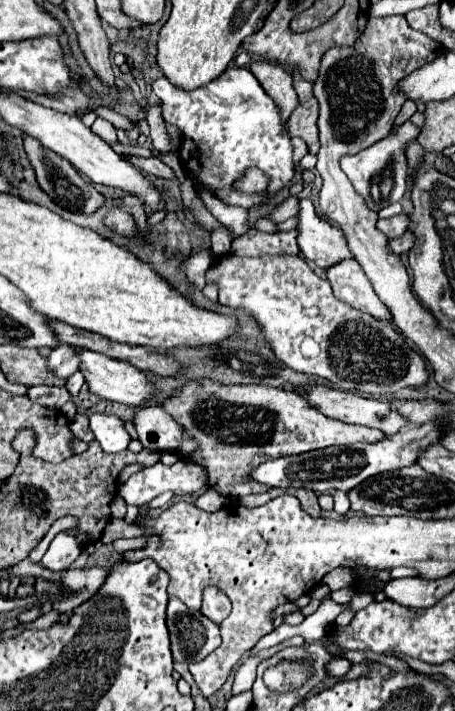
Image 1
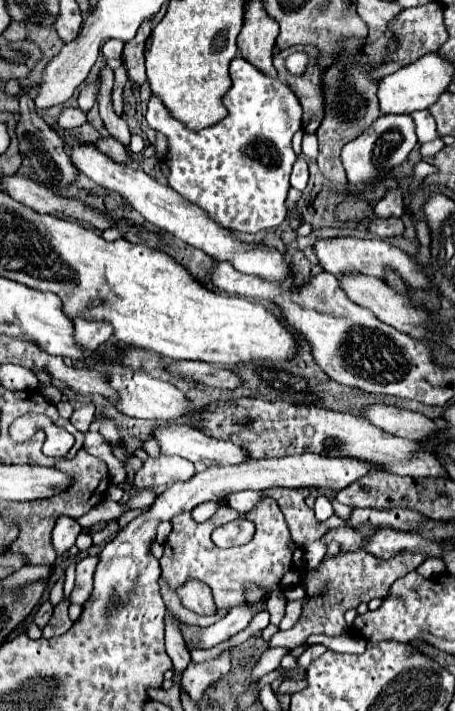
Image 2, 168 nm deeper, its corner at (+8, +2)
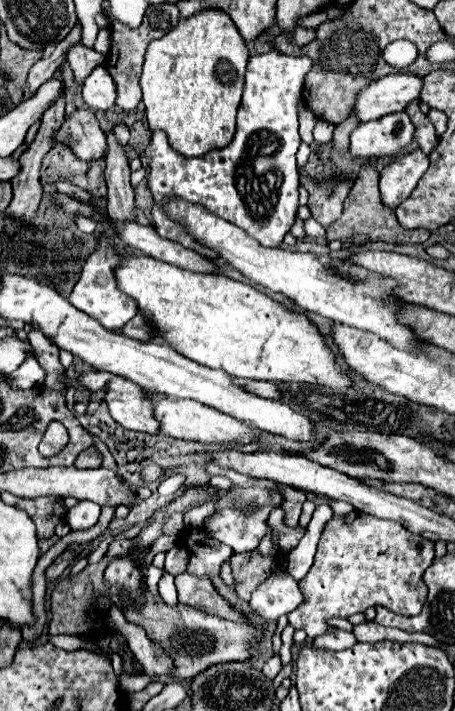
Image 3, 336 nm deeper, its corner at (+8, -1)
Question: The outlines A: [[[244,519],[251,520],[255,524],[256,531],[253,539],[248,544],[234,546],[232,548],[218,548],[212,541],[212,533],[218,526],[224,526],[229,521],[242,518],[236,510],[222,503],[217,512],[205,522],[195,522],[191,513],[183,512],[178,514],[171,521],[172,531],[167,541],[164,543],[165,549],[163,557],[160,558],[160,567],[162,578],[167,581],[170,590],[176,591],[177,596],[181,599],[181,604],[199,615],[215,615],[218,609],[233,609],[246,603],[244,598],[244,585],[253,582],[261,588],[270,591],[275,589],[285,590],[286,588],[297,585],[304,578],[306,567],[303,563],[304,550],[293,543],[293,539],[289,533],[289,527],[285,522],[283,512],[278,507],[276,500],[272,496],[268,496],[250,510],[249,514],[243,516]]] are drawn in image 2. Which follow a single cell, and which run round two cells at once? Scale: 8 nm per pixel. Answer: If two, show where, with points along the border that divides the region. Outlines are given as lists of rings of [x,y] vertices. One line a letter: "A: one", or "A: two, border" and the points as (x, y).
A: two, border (176, 591), (187, 579), (198, 579), (209, 588), (217, 609)

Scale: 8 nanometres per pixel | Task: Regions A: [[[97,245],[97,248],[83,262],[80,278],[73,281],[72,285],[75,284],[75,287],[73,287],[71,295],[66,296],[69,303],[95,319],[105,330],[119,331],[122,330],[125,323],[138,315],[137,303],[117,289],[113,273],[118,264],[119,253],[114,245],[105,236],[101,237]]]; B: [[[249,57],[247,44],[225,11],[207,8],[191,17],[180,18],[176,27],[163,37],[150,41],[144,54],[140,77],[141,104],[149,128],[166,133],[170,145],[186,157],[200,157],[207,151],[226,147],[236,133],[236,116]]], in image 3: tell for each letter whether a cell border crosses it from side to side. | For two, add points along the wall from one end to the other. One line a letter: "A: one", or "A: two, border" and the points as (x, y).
A: one
B: one

